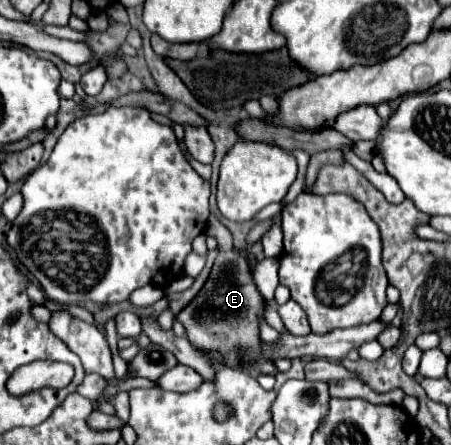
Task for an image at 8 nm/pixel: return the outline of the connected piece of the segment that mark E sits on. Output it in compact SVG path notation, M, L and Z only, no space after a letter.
M210 213L208 217L206 235L218 241L218 257L198 297L188 307L184 307L176 317L184 323L186 337L196 349L230 351L232 347L240 347L242 353L252 353L254 349L258 349L260 343L258 315L262 313L266 301L256 289L246 257L232 247L232 233L214 217L214 213Z

